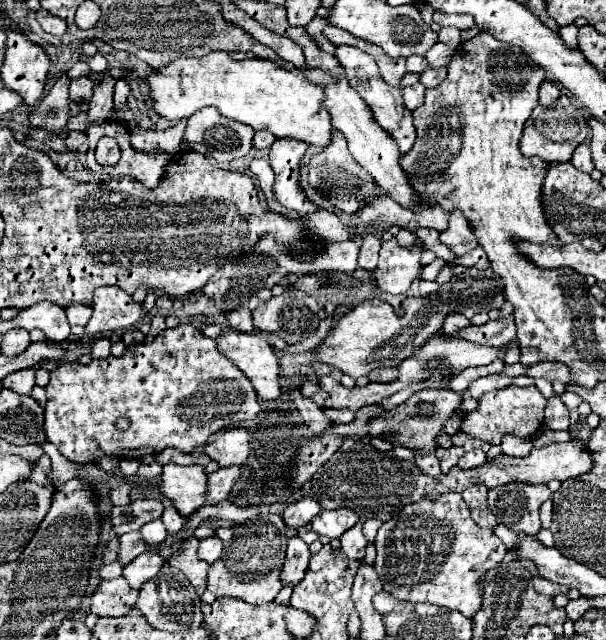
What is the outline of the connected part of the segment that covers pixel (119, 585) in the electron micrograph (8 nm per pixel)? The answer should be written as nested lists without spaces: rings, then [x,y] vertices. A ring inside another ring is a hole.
[[[117,577],[111,581],[101,581],[91,597],[91,613],[99,617],[121,617],[135,607],[139,591],[129,587],[127,579]]]

